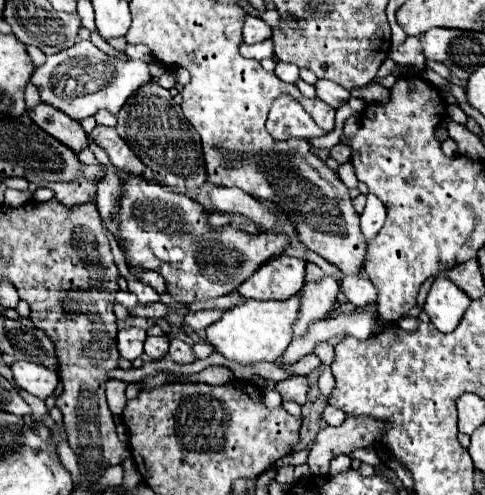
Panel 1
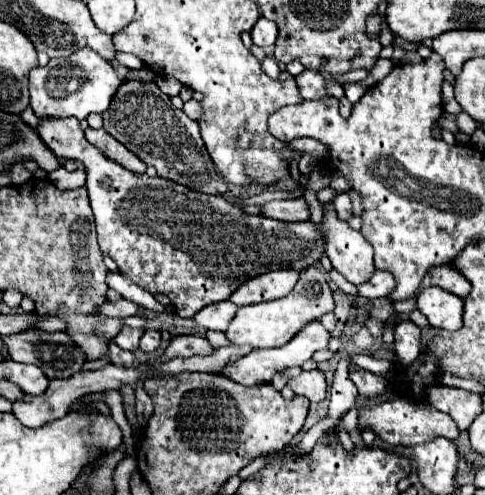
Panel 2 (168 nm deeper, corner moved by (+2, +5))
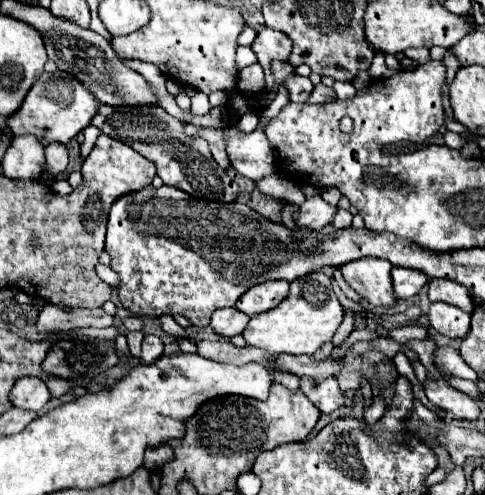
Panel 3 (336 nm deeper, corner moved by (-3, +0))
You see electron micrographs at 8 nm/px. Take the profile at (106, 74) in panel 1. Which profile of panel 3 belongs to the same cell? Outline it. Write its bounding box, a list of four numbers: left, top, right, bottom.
[6,72,98,144]

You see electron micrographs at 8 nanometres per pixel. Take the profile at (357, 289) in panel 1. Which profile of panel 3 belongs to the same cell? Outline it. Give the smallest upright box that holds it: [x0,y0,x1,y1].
[392,268,430,298]

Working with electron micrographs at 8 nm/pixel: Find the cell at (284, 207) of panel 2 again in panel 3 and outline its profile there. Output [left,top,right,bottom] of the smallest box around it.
[296,188,336,230]

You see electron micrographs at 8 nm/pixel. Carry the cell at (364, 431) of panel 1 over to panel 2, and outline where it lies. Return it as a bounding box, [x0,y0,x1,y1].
[357,399,459,445]

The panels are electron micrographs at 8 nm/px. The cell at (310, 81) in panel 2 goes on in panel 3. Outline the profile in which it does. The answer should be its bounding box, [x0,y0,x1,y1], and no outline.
[282,74,314,102]

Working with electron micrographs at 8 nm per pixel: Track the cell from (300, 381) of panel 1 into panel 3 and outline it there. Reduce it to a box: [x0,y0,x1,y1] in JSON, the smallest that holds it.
[300,376,352,414]

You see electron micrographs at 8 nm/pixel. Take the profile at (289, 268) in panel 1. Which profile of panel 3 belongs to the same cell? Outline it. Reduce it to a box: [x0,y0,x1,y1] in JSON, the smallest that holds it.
[236,280,290,316]

